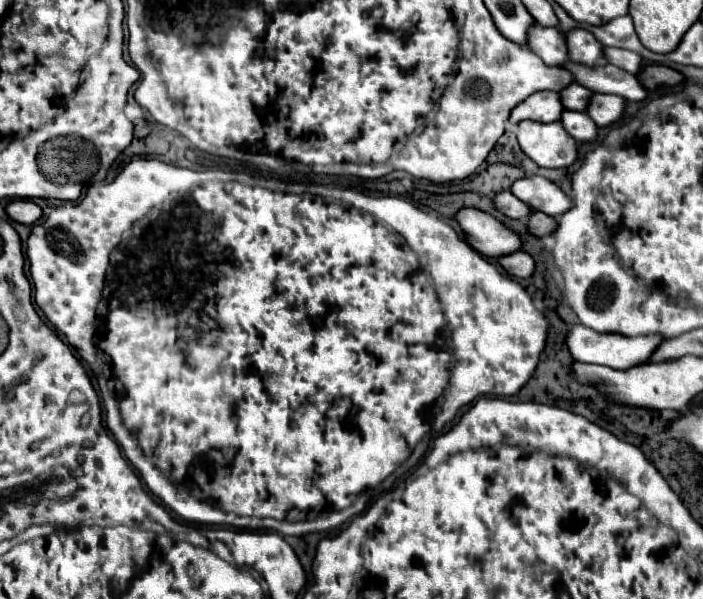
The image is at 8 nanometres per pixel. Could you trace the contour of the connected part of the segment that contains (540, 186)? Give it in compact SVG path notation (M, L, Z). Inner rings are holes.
M540 175L522 177L514 181L510 193L520 201L524 201L532 211L542 211L552 217L562 215L572 205L572 201L562 193L558 185Z

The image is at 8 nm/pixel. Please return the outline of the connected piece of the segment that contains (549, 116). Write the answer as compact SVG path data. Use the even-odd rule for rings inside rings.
M536 91L530 97L526 97L512 113L510 123L518 123L522 119L540 121L540 123L552 123L560 119L560 113L564 111L558 93L554 91Z

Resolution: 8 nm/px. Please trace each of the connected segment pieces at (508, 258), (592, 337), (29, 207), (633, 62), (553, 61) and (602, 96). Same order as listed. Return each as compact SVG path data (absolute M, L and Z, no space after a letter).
M516 251L516 253L510 253L510 255L502 255L496 259L508 275L512 277L522 277L522 279L528 279L534 271L534 259L524 253L524 251Z
M578 323L570 325L568 333L564 335L564 345L568 347L568 353L574 361L608 365L612 369L628 369L646 361L646 357L650 357L650 349L654 349L658 341L662 339L660 337L618 337L618 333L594 333L594 329L588 329Z
M16 199L16 201L12 201L6 207L6 213L8 213L8 217L12 221L22 223L22 225L34 225L42 217L42 209L36 203L28 201L28 199Z
M604 47L604 57L608 63L628 71L628 73L638 73L638 69L642 67L642 57L626 51L626 49L614 49L614 47Z
M538 23L532 25L528 29L528 47L546 65L564 65L568 61L562 31L556 27L542 27Z
M594 93L588 101L586 113L598 127L608 127L616 119L620 119L624 111L624 99L618 95L606 95L606 93Z

